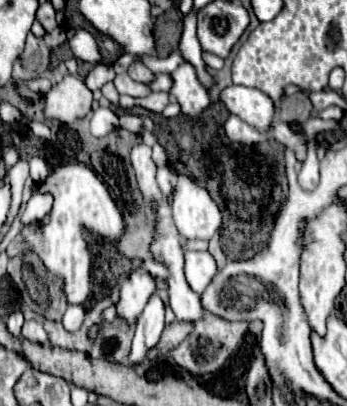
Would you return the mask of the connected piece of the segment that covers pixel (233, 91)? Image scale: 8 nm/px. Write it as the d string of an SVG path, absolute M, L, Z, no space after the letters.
M233 84L221 92L221 100L231 114L243 118L259 132L267 132L275 120L275 102L257 88Z

